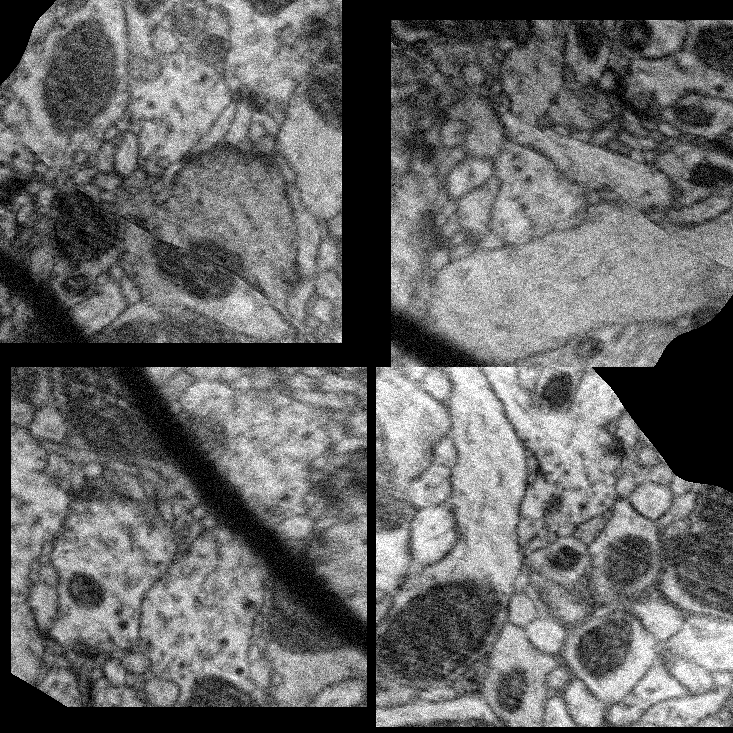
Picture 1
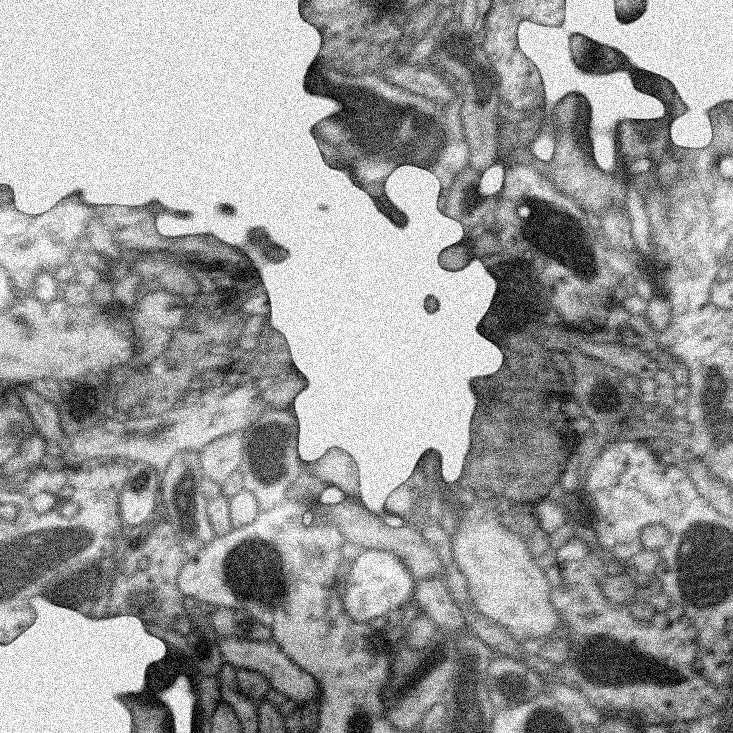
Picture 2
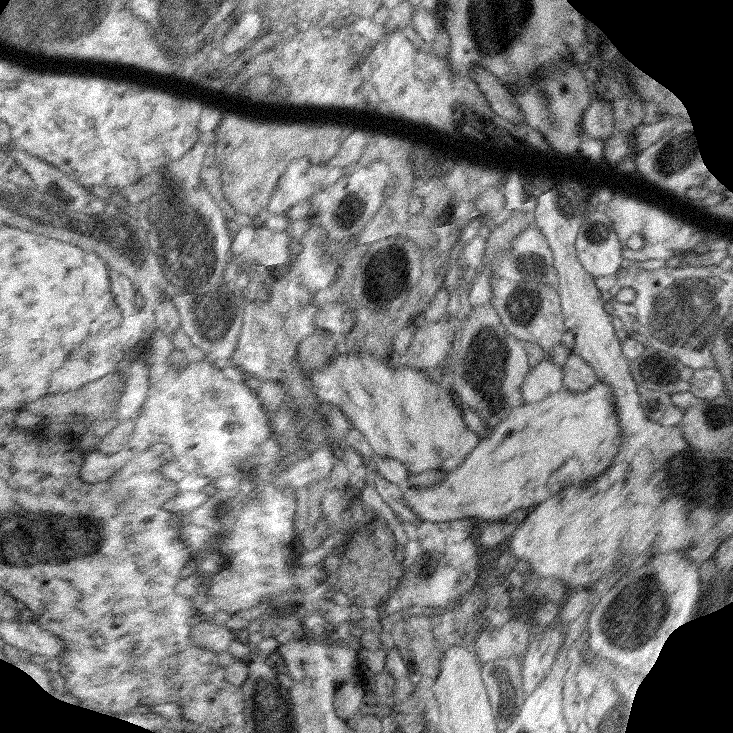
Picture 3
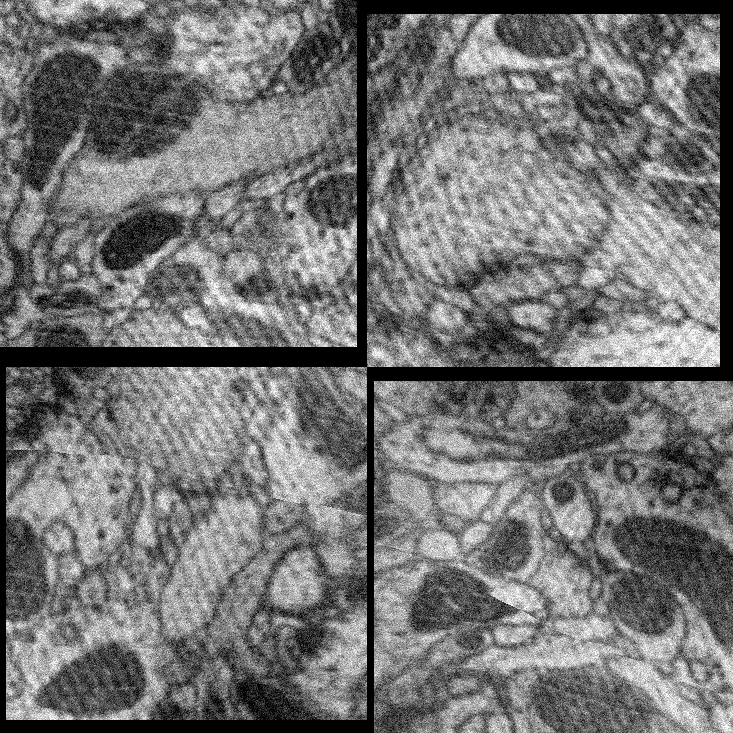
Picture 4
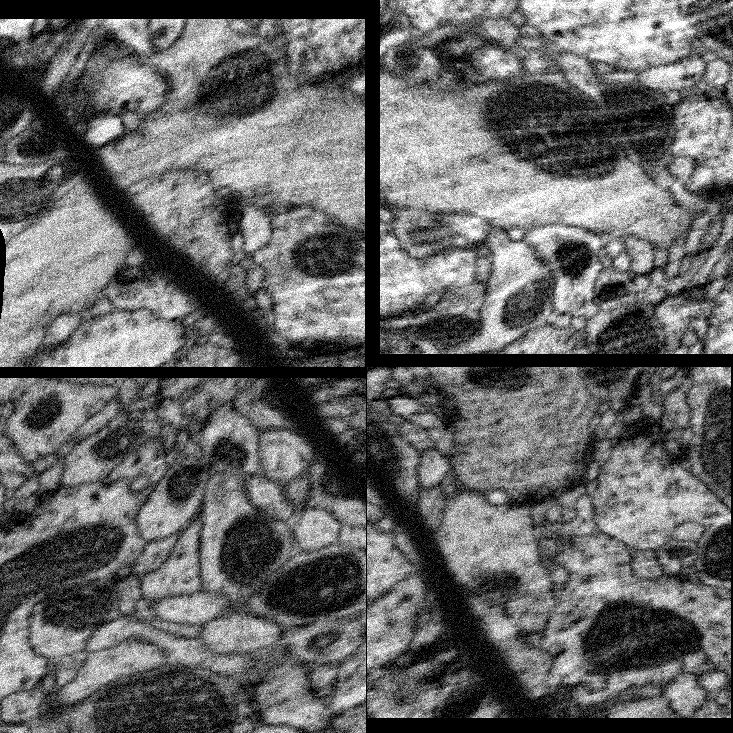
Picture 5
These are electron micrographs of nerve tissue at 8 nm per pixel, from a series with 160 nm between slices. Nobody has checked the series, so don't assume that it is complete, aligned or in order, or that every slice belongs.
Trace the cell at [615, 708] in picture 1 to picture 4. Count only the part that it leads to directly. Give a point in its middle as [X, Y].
[567, 583]

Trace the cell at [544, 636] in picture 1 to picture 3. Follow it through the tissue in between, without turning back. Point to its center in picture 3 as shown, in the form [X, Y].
[545, 377]

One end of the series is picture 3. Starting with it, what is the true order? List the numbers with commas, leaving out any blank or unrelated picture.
3, 2, 4, 5, 1

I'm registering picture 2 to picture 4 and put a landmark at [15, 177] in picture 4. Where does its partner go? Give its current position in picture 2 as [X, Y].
[695, 212]

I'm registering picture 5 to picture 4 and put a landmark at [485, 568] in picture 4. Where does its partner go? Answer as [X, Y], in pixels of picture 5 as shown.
[264, 561]

